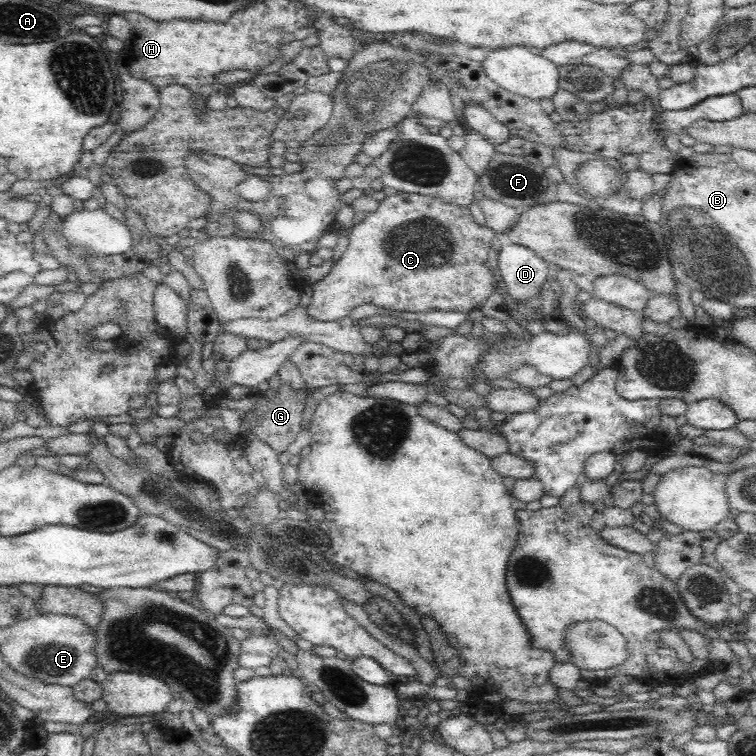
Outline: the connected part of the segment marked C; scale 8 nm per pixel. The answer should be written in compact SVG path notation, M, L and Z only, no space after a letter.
M398 192L392 194L386 199L381 200L378 208L367 213L364 220L358 224L354 224L350 233L350 244L344 254L337 260L336 264L331 268L330 272L323 276L320 280L312 283L313 297L310 301L310 305L307 306L307 313L314 319L320 321L336 321L348 317L348 314L356 306L361 304L374 304L379 307L383 307L391 310L400 310L406 312L428 312L428 311L452 311L464 313L466 316L474 310L477 306L484 304L488 297L495 291L498 281L498 275L494 274L485 262L488 258L488 253L492 249L492 238L496 232L492 230L485 222L483 224L478 223L476 218L473 217L470 207L460 206L453 202L440 199L440 197L432 197L432 195L422 195L420 193L408 193Z

